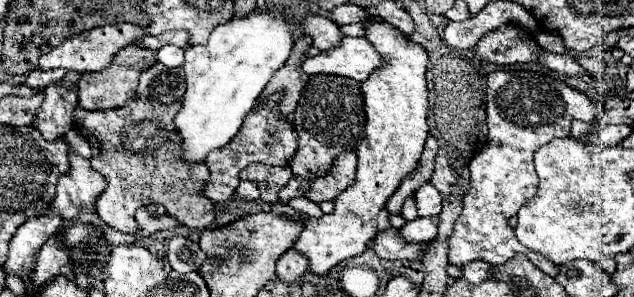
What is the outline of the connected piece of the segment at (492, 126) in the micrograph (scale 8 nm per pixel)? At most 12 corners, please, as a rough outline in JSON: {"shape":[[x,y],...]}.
{"shape":[[546,74],[486,78],[486,146],[450,236],[450,264],[504,264],[536,194],[534,152],[600,104]]}

